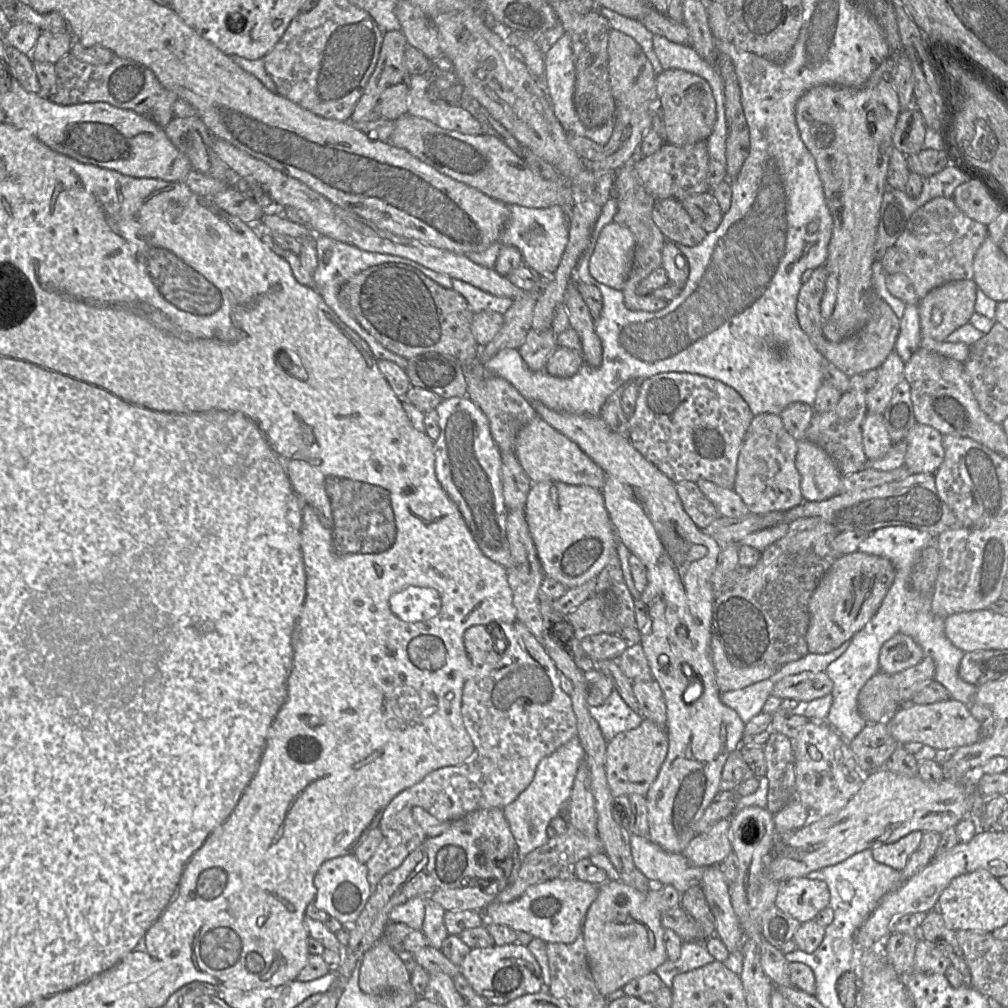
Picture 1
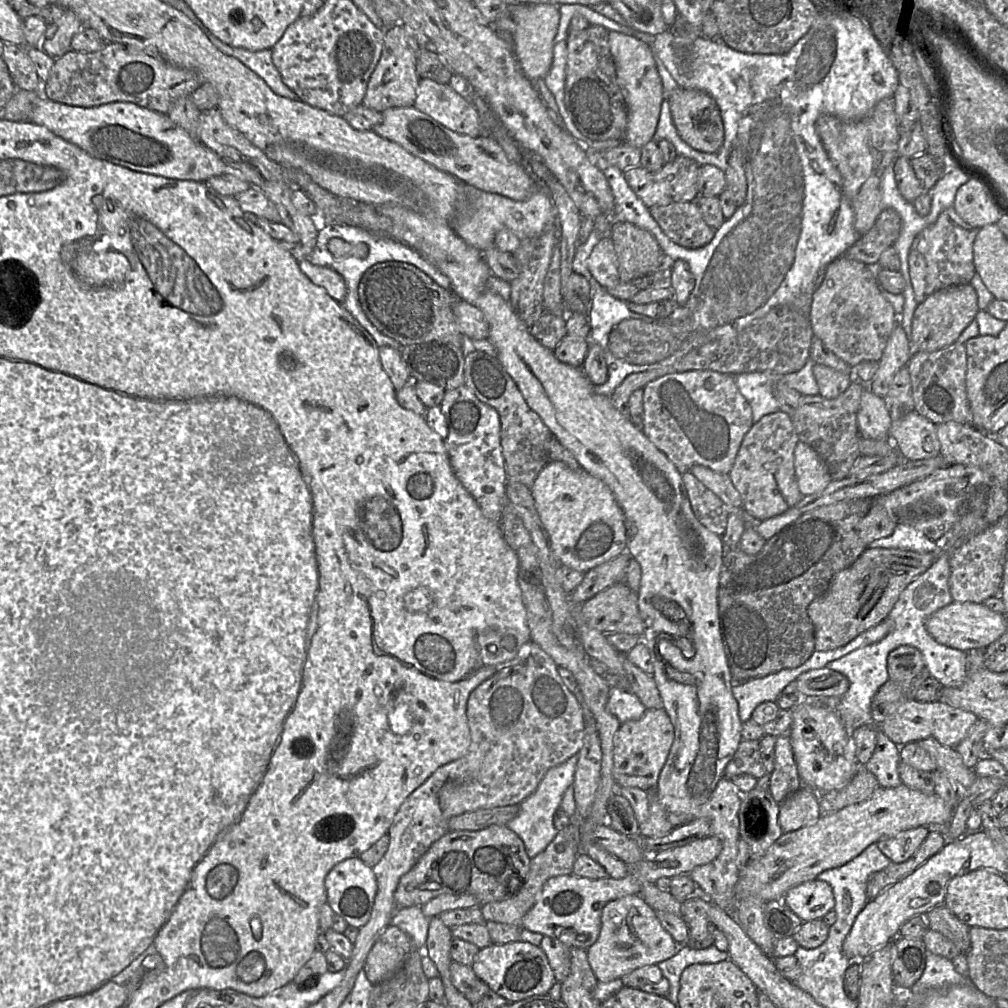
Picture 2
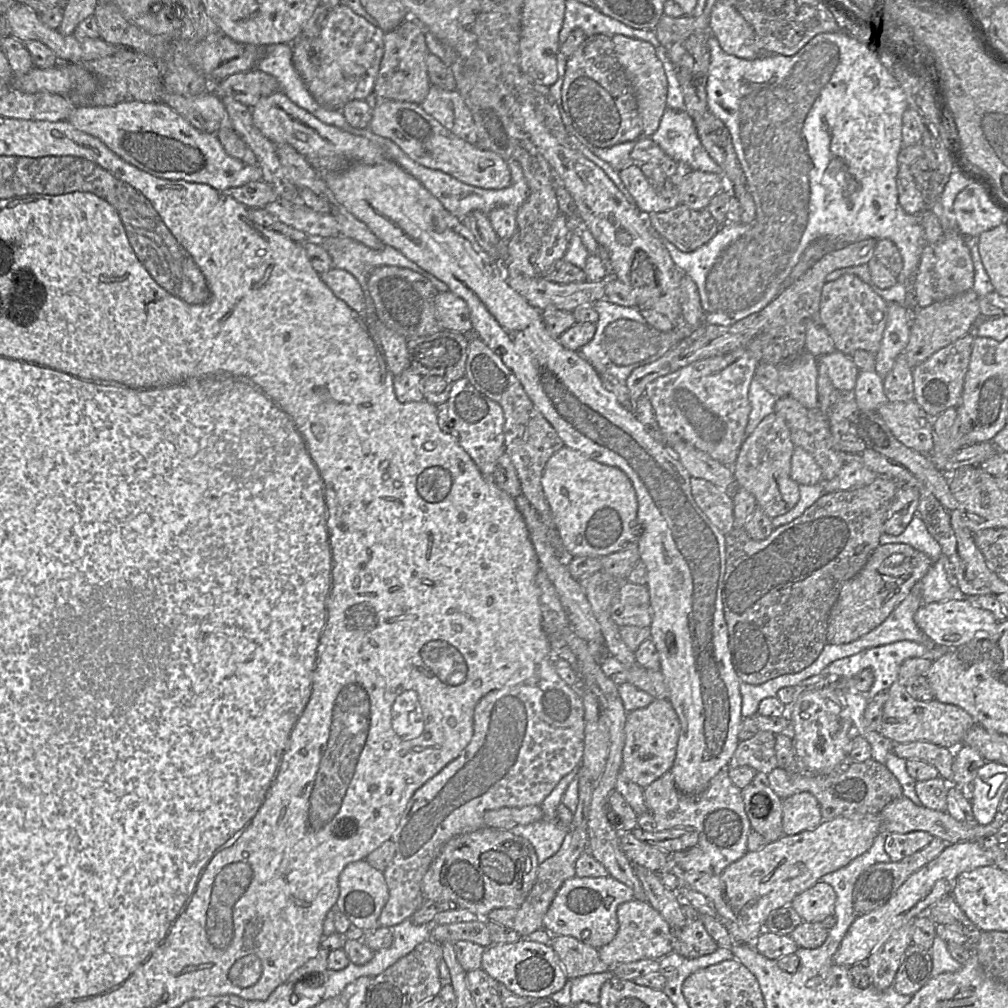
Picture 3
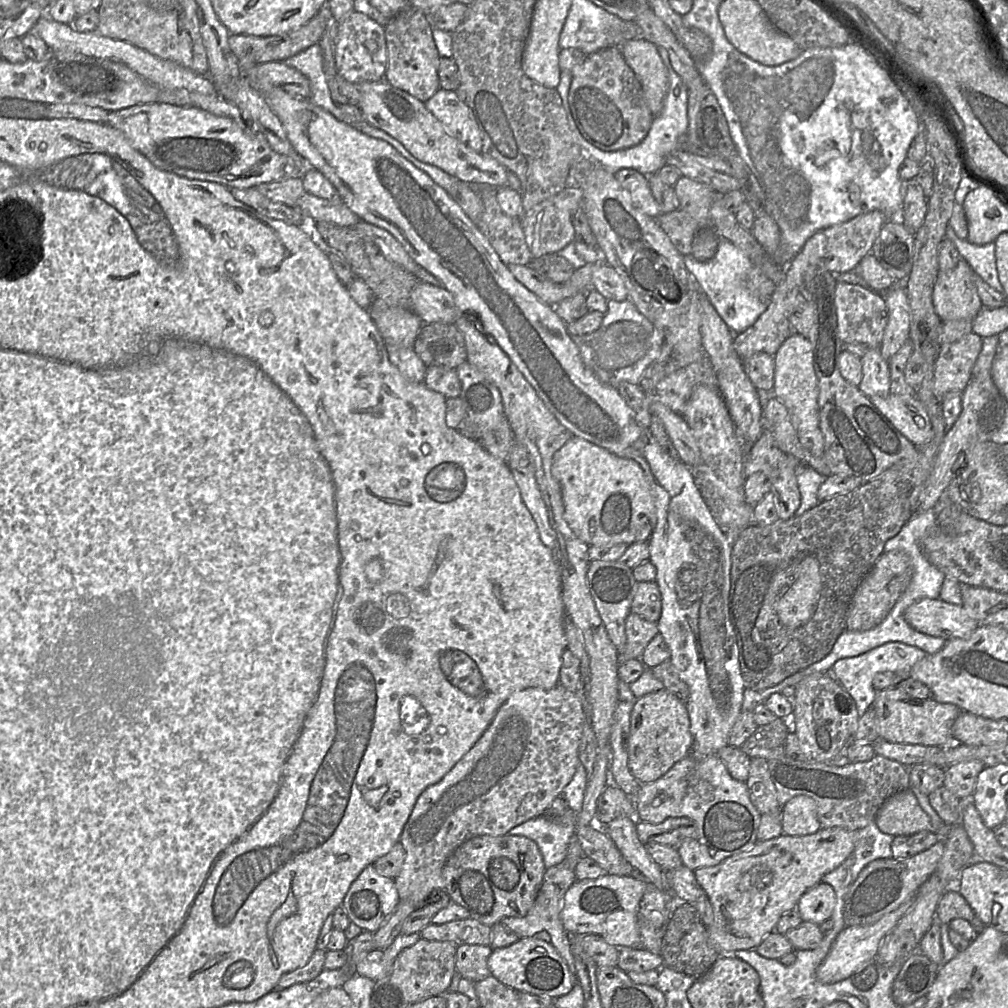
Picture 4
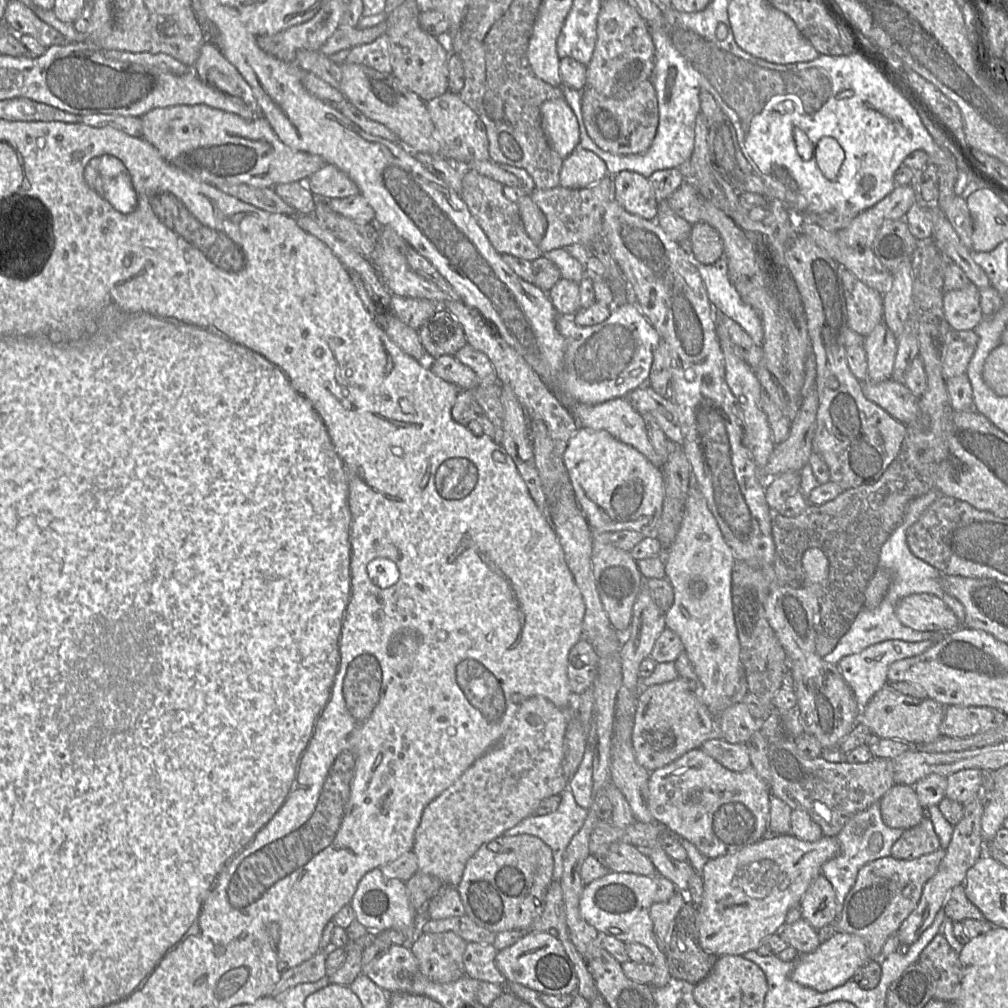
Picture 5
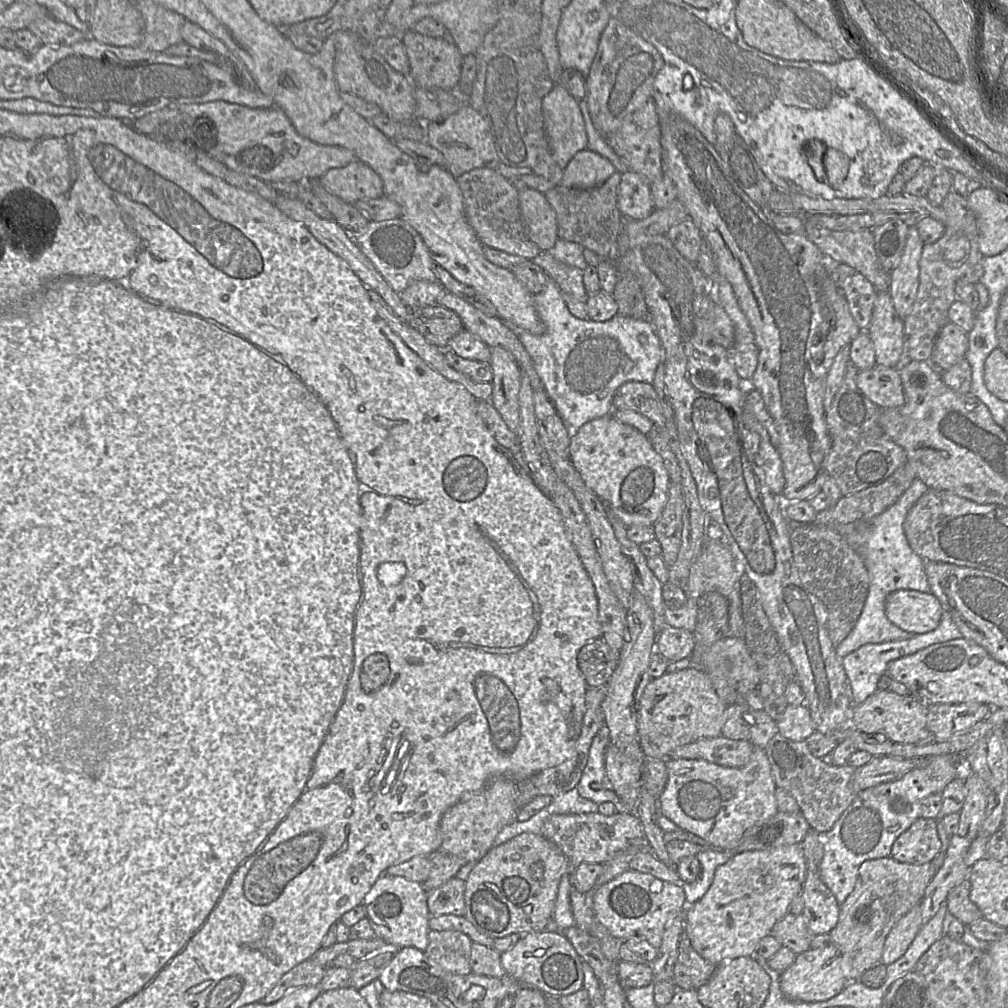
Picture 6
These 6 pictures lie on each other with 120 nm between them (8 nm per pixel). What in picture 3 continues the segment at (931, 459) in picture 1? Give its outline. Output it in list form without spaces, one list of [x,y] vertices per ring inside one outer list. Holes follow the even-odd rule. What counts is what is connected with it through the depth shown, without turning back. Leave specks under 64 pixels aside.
[[[915,400],[888,401],[878,410],[895,438],[906,447],[929,455],[934,447],[933,419]]]

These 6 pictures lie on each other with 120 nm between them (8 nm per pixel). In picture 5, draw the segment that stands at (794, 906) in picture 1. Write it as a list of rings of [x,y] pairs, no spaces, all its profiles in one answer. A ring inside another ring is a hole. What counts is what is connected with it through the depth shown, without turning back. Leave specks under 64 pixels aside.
[[[820,874],[807,888],[800,906],[802,919],[816,930],[834,924],[838,918],[834,888],[823,874]]]

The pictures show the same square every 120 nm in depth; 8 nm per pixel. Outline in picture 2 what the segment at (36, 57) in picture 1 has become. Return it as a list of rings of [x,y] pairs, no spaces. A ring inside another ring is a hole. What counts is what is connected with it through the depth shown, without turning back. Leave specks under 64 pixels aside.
[[[65,10],[55,23],[48,25],[40,48],[50,57],[58,59],[71,51],[71,41],[82,28],[83,24],[76,14]]]

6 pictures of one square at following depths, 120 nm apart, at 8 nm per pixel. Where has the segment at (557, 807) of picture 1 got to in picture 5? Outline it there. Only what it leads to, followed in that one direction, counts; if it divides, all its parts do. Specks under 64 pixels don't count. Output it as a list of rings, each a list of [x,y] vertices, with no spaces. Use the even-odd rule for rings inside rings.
[[[565,788],[559,795],[561,801],[554,812],[528,816],[503,833],[504,836],[529,834],[548,845],[554,859],[553,880],[561,880],[566,849],[588,814],[587,809],[576,803],[570,788]]]

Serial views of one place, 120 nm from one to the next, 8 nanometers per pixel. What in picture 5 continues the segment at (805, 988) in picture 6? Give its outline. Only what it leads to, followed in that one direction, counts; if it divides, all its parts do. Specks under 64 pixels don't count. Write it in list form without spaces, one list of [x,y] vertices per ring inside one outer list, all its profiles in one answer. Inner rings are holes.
[[[836,931],[828,941],[821,943],[815,951],[798,956],[791,978],[800,985],[818,992],[826,992],[853,979],[856,972],[868,960],[870,960],[868,959],[868,950],[862,938],[855,934]]]

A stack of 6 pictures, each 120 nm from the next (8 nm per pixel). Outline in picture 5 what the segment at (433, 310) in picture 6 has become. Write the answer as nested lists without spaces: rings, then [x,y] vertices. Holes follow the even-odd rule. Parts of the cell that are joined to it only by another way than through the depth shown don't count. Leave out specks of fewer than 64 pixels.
[[[440,307],[417,331],[430,359],[454,356],[467,343],[462,326],[444,307]]]

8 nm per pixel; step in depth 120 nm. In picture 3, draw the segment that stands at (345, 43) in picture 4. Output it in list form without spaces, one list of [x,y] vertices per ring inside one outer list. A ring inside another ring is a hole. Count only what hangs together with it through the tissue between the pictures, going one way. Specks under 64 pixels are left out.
[[[340,3],[329,10],[316,38],[298,37],[291,44],[292,63],[313,98],[323,107],[341,110],[352,100],[372,101],[372,92],[384,55],[382,29]]]

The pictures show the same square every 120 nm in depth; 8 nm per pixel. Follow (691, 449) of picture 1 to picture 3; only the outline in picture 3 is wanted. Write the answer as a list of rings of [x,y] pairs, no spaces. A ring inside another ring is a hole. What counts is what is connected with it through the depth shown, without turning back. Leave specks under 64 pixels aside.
[[[768,328],[764,330],[762,333],[760,333],[758,336],[756,336],[753,340],[751,340],[746,346],[742,348],[739,348],[735,351],[732,351],[723,355],[695,361],[685,367],[678,369],[673,373],[659,377],[654,381],[650,382],[646,387],[644,394],[651,402],[651,405],[653,407],[653,410],[656,416],[657,423],[664,437],[664,444],[669,448],[671,448],[675,443],[679,441],[685,441],[691,444],[692,446],[694,446],[695,448],[707,453],[711,458],[717,460],[722,465],[730,467],[732,469],[738,457],[740,448],[744,442],[745,428],[747,426],[749,414],[751,411],[751,406],[748,399],[750,383],[754,378],[755,370],[758,364],[762,361],[764,349],[767,347],[767,345],[769,345],[772,342],[772,340],[775,337],[777,337],[781,333],[782,333],[782,328]]]

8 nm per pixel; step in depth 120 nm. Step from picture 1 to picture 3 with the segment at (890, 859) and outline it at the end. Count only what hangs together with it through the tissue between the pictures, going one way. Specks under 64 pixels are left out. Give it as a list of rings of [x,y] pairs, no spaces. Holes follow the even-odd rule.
[[[914,831],[906,834],[889,833],[885,839],[884,849],[892,862],[899,862],[926,847],[933,838],[925,831]]]

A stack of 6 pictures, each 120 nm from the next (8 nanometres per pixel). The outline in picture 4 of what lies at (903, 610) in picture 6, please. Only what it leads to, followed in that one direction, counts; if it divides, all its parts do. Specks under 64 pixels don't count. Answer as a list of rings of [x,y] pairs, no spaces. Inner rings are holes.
[[[924,598],[909,606],[904,618],[916,631],[946,641],[968,637],[979,624],[962,605]]]

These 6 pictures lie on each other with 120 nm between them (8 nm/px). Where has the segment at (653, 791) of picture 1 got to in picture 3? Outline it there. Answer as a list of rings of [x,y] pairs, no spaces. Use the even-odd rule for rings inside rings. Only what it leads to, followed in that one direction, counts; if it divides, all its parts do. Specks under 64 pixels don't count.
[[[386,160],[384,162],[367,165],[353,164],[347,169],[340,172],[323,172],[320,176],[325,181],[329,189],[335,196],[335,199],[343,205],[348,212],[363,222],[369,230],[377,236],[384,245],[389,245],[400,251],[409,260],[416,263],[419,267],[432,274],[440,281],[444,282],[449,291],[462,298],[469,309],[470,320],[473,331],[482,341],[496,353],[502,362],[513,372],[523,386],[526,394],[532,401],[535,408],[546,418],[563,441],[564,445],[576,450],[589,459],[595,460],[601,464],[617,467],[622,470],[630,479],[637,498],[637,523],[639,527],[639,536],[636,541],[640,561],[647,569],[646,586],[650,595],[650,606],[652,612],[652,622],[650,624],[650,637],[657,649],[660,658],[660,671],[664,676],[666,687],[668,689],[668,700],[672,704],[680,721],[680,735],[677,743],[676,756],[670,772],[673,775],[674,783],[677,789],[685,794],[697,794],[703,791],[710,783],[711,779],[723,768],[727,768],[738,743],[738,735],[742,728],[741,704],[742,697],[740,693],[740,683],[742,682],[735,672],[732,664],[728,626],[724,617],[724,609],[721,601],[722,581],[726,569],[725,557],[725,535],[715,527],[707,516],[696,504],[690,486],[690,474],[680,463],[671,448],[662,442],[655,440],[643,425],[637,420],[631,409],[625,408],[618,402],[615,395],[603,386],[600,374],[595,368],[580,354],[580,351],[572,351],[563,347],[558,339],[554,339],[547,332],[541,317],[541,311],[531,306],[524,297],[510,287],[507,281],[506,273],[503,269],[502,261],[496,256],[489,255],[477,242],[470,230],[465,226],[463,221],[459,220],[448,210],[441,202],[434,197],[415,177],[406,172],[396,162]]]

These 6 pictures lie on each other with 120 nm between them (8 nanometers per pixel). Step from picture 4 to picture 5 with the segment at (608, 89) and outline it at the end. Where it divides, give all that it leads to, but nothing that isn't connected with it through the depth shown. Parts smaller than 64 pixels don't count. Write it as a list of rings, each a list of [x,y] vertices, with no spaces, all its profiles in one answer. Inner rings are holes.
[[[651,80],[641,82],[624,99],[605,97],[586,87],[581,91],[581,100],[586,131],[599,148],[616,155],[642,154],[650,148],[659,123],[658,101]]]

